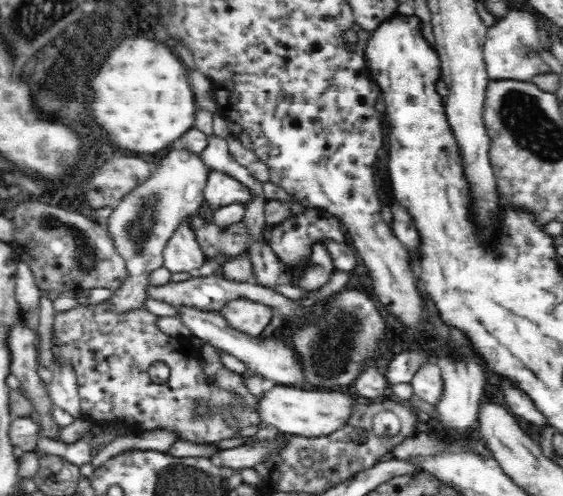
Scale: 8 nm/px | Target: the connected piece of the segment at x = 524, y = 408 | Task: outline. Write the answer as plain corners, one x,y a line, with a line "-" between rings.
504,378
501,379
501,388
503,388
503,395
511,413
529,424
538,426
547,424
545,416
536,410
534,401
523,392
523,389
517,389
512,381

